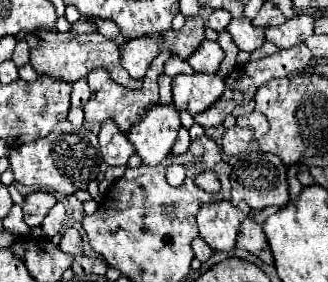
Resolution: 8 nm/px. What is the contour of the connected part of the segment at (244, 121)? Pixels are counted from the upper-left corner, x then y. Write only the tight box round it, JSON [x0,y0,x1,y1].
[237,110,269,140]

